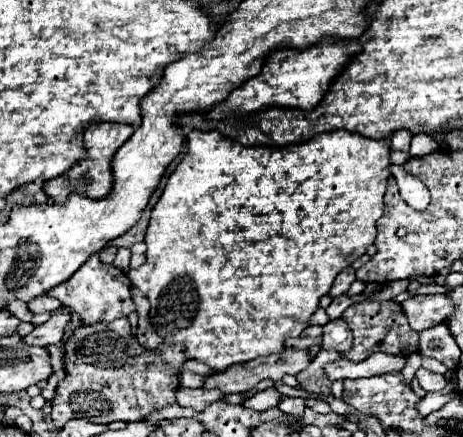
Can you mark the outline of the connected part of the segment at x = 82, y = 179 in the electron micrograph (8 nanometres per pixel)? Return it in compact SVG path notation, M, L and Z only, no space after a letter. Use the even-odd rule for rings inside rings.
M94 123L84 131L84 149L86 149L86 159L72 165L66 173L60 177L54 177L44 183L44 193L54 201L54 203L64 203L70 193L78 193L90 199L102 199L110 193L112 189L112 171L110 171L110 161L114 153L130 139L132 127L130 125L120 125L120 123Z

